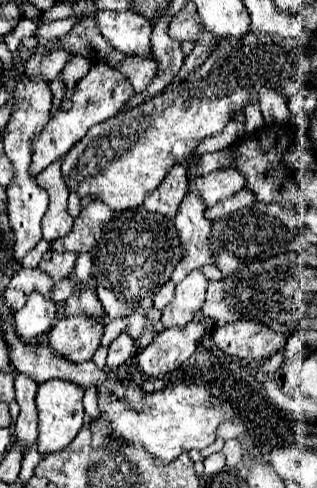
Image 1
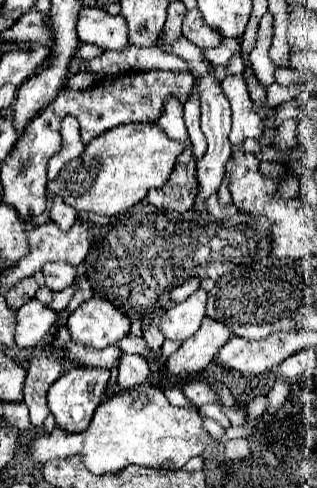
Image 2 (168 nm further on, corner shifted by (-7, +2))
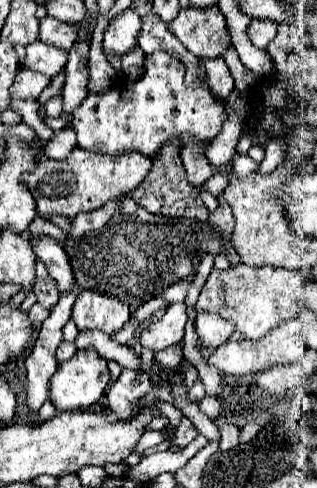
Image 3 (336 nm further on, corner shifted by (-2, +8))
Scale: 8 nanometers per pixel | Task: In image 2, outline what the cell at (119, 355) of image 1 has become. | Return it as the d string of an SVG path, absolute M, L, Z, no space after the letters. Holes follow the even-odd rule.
M124 354L120 360L120 368L118 368L118 384L122 390L130 390L134 386L140 386L148 380L150 370L148 364L142 356L132 356L132 354Z

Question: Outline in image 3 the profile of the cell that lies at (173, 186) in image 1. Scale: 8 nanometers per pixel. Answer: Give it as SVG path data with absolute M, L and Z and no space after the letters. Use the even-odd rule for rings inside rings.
M165 144L163 152L159 152L159 156L155 156L155 164L151 168L151 172L147 174L147 178L139 184L139 188L135 188L131 192L131 198L147 208L151 214L163 214L163 216L175 216L175 218L195 218L199 222L207 222L207 214L209 210L205 208L203 200L199 200L199 190L191 188L191 184L187 184L187 174L181 162L181 148L179 144Z

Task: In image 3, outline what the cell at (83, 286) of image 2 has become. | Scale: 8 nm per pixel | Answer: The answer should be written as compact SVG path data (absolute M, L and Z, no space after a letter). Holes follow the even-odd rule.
M31 238L31 244L33 244L37 258L47 264L51 278L57 280L59 292L65 294L65 292L77 290L77 284L71 272L71 264L69 264L69 258L65 256L67 252L63 250L63 246L53 238L39 238L39 240Z

